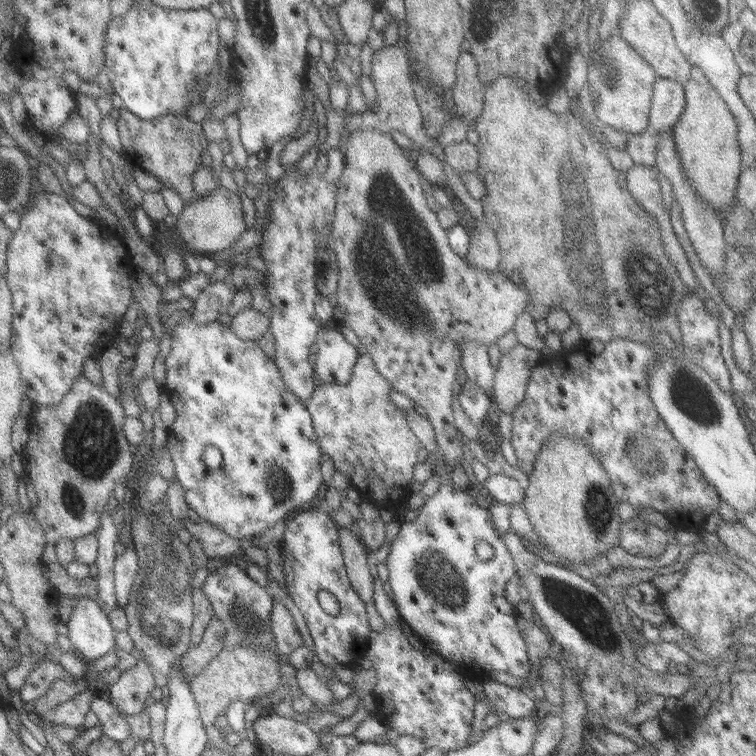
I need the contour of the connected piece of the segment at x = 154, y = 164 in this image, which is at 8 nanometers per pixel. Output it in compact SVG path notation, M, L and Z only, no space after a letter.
M121 108L116 114L116 127L121 152L131 167L138 166L153 178L157 178L165 191L179 195L185 204L197 199L192 191L191 175L201 166L201 151L206 150L209 142L200 123L191 122L186 116L173 114L141 121Z

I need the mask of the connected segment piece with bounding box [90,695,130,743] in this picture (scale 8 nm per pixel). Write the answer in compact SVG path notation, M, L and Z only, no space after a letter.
M95 695L90 701L90 709L97 716L100 735L119 743L129 736L130 730L123 719L124 715L110 703L106 696Z

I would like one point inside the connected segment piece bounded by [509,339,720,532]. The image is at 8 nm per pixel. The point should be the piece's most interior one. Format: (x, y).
(602, 399)

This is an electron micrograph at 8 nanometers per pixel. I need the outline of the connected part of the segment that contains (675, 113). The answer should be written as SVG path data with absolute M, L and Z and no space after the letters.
M657 76L652 86L648 127L656 133L667 135L684 109L682 85L674 80Z

